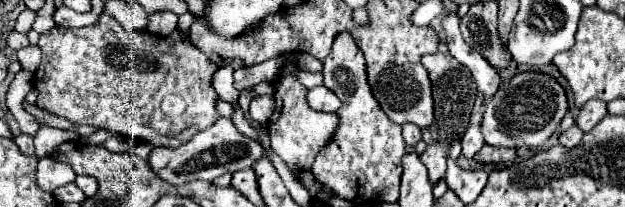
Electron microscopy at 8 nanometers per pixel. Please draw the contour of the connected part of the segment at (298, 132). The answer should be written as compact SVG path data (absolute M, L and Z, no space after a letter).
M293 65L293 73L291 71L283 71L281 79L283 83L275 81L275 111L269 119L267 131L271 137L271 147L273 151L287 163L289 171L293 175L299 175L301 171L311 171L311 165L315 161L315 157L319 155L319 151L331 143L335 129L339 127L339 115L331 115L331 113L319 113L315 109L309 107L307 103L307 87L299 83L297 79L297 71L299 67Z

